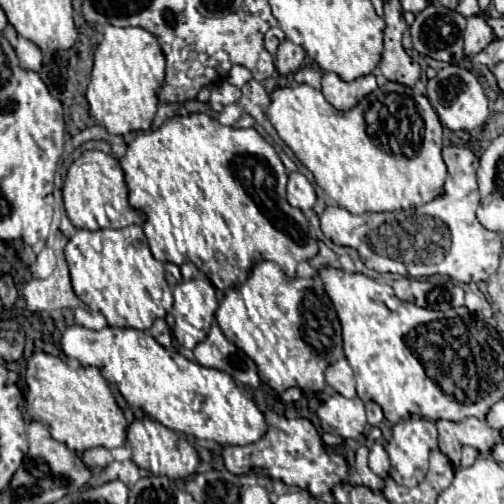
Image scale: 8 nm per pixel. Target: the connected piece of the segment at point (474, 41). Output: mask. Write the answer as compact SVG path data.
M483 15L467 17L467 29L465 29L465 53L475 55L483 51L491 41L495 41L493 29L487 25Z

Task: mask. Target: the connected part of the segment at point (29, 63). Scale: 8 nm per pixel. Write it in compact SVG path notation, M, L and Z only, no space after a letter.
M11 25L5 29L5 37L11 43L11 47L15 49L23 69L27 69L27 71L41 71L43 55L41 55L41 51L39 51L39 47L35 43L31 43L31 41L23 39L21 35L17 35L17 31Z

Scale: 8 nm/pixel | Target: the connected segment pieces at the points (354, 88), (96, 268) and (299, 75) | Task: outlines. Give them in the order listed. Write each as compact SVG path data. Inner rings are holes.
M323 73L323 95L337 111L349 111L355 107L365 95L377 89L375 77L359 77L353 83L339 79L335 73Z
M141 225L125 229L79 229L65 247L75 295L91 309L105 315L111 327L135 327L147 331L155 319L165 317L173 305L171 289L165 281L163 263L157 261L145 239Z
M301 69L295 73L295 81L297 83L305 83L305 85L311 85L313 89L321 89L321 73L315 71L315 69Z

